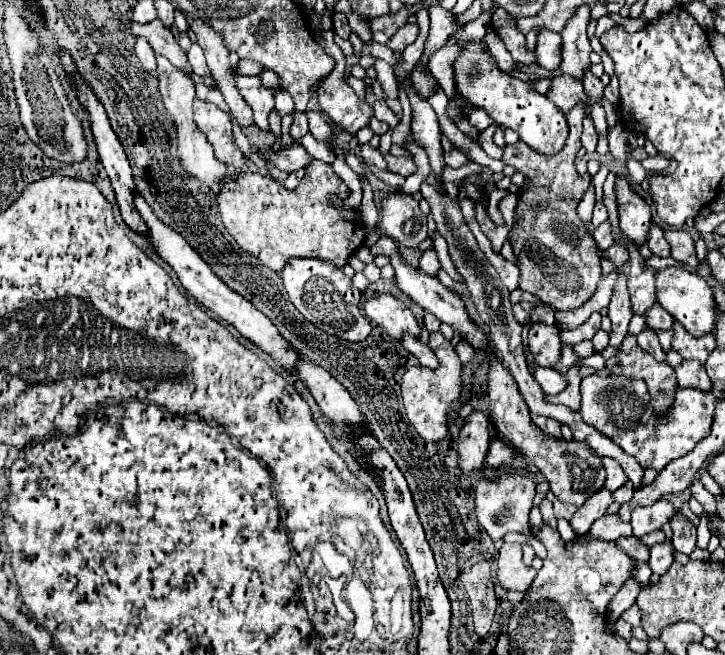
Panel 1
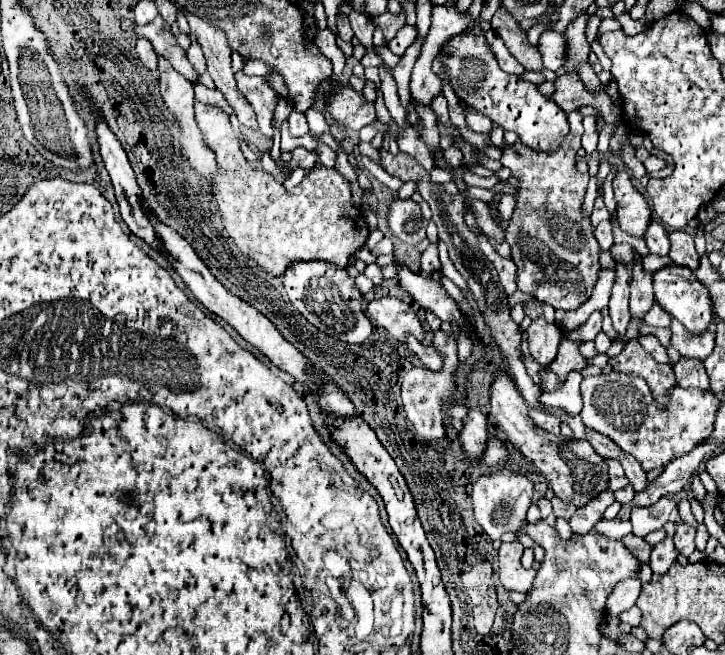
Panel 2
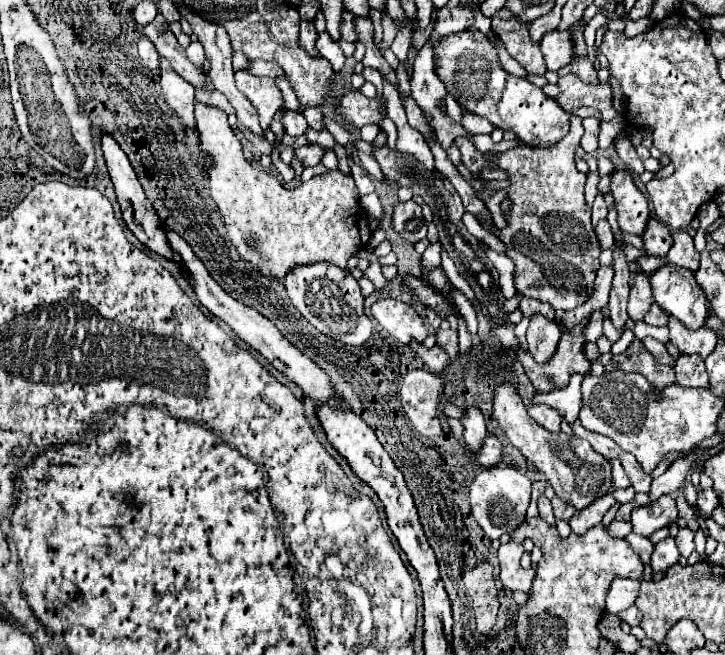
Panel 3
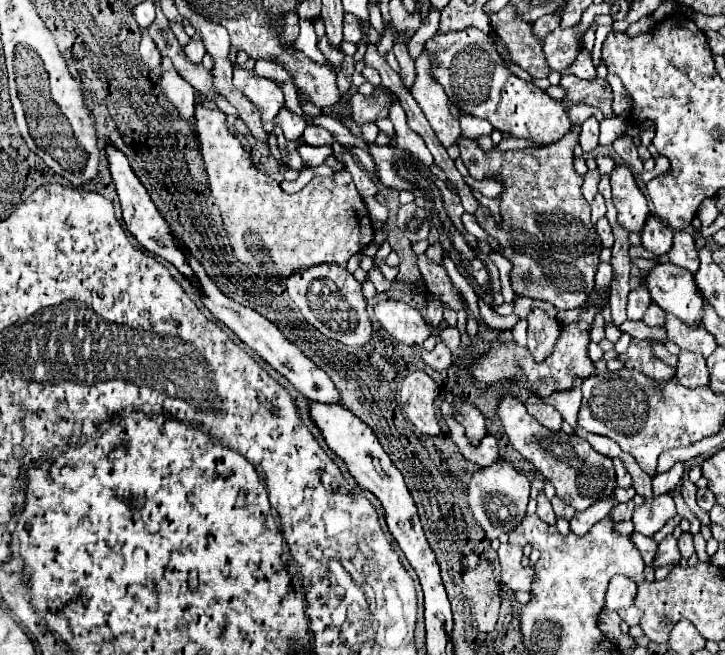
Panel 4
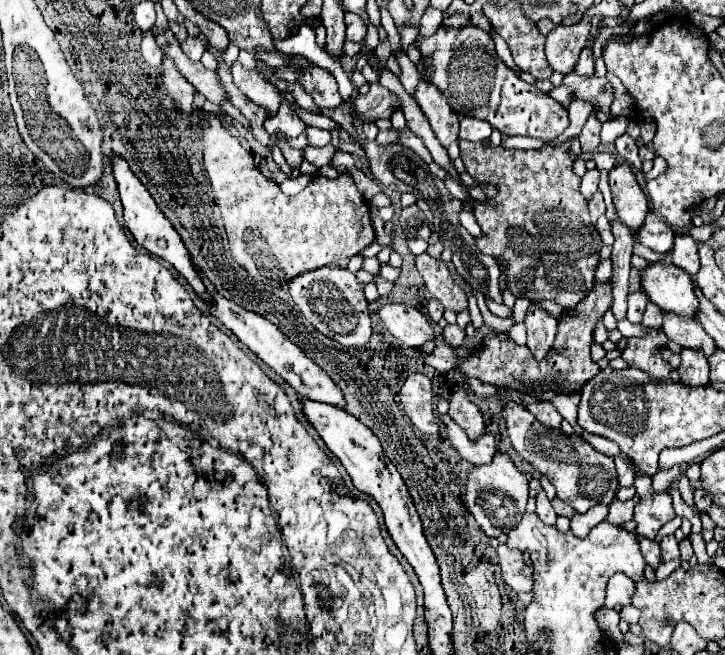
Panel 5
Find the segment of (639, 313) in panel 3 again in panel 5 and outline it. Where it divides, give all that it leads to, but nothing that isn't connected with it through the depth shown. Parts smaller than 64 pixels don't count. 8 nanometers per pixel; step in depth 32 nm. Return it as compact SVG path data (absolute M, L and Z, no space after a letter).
M644 290L628 294L628 320L630 322L640 322L642 316L644 316L646 304L648 304L648 296L646 296Z

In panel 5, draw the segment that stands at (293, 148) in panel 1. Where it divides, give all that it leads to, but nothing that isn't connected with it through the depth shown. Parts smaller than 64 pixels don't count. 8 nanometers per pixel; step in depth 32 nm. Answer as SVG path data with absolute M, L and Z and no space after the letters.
M328 144L328 146L324 146L324 148L312 148L312 146L306 146L306 148L302 148L302 156L304 156L304 160L306 162L310 162L310 164L314 164L314 166L326 166L330 160L332 160L332 156L334 156L334 146L332 144Z

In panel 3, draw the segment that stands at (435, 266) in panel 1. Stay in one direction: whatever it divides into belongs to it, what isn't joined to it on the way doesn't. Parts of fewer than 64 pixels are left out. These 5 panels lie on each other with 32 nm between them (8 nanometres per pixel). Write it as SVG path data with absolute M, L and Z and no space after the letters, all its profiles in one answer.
M430 244L422 254L424 268L438 268L440 266L440 244Z

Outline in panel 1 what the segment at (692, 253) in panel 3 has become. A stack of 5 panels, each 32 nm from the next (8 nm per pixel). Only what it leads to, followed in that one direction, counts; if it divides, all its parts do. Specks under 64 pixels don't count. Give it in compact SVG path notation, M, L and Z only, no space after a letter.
M666 230L664 236L668 238L668 244L672 246L672 258L676 258L678 262L686 262L690 266L698 266L694 240L686 230Z

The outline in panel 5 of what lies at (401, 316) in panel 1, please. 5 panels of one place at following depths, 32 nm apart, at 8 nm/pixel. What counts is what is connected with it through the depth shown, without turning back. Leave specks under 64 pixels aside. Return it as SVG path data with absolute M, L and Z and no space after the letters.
M386 302L376 310L376 316L396 340L410 348L420 348L426 340L434 338L434 326L412 306Z

